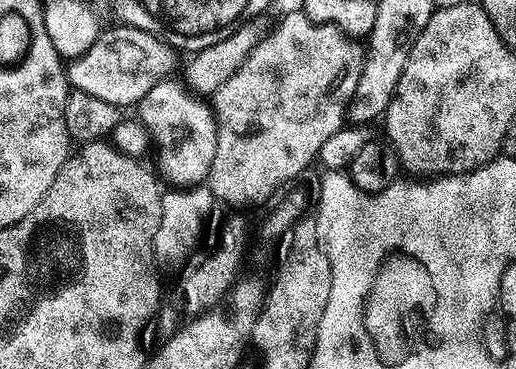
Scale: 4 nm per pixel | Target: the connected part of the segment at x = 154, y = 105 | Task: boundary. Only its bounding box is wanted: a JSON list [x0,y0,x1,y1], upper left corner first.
[139,77,217,185]

